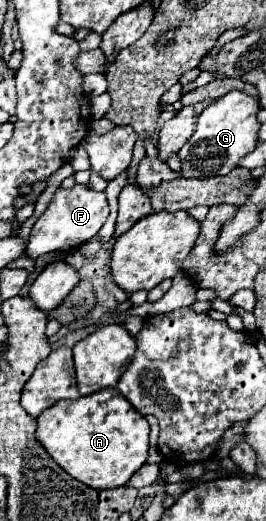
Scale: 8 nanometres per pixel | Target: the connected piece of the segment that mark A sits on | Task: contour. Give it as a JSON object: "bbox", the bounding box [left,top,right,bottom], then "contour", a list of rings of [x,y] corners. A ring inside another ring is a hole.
{"bbox":[35,387,149,489],"contour":[[[107,387],[93,395],[79,397],[77,401],[59,401],[45,409],[37,417],[35,439],[47,449],[49,457],[77,481],[93,489],[111,489],[125,485],[131,475],[145,463],[149,449],[149,423],[131,407],[131,403],[127,403],[127,399],[123,399],[123,395],[119,395],[117,389]]]}

